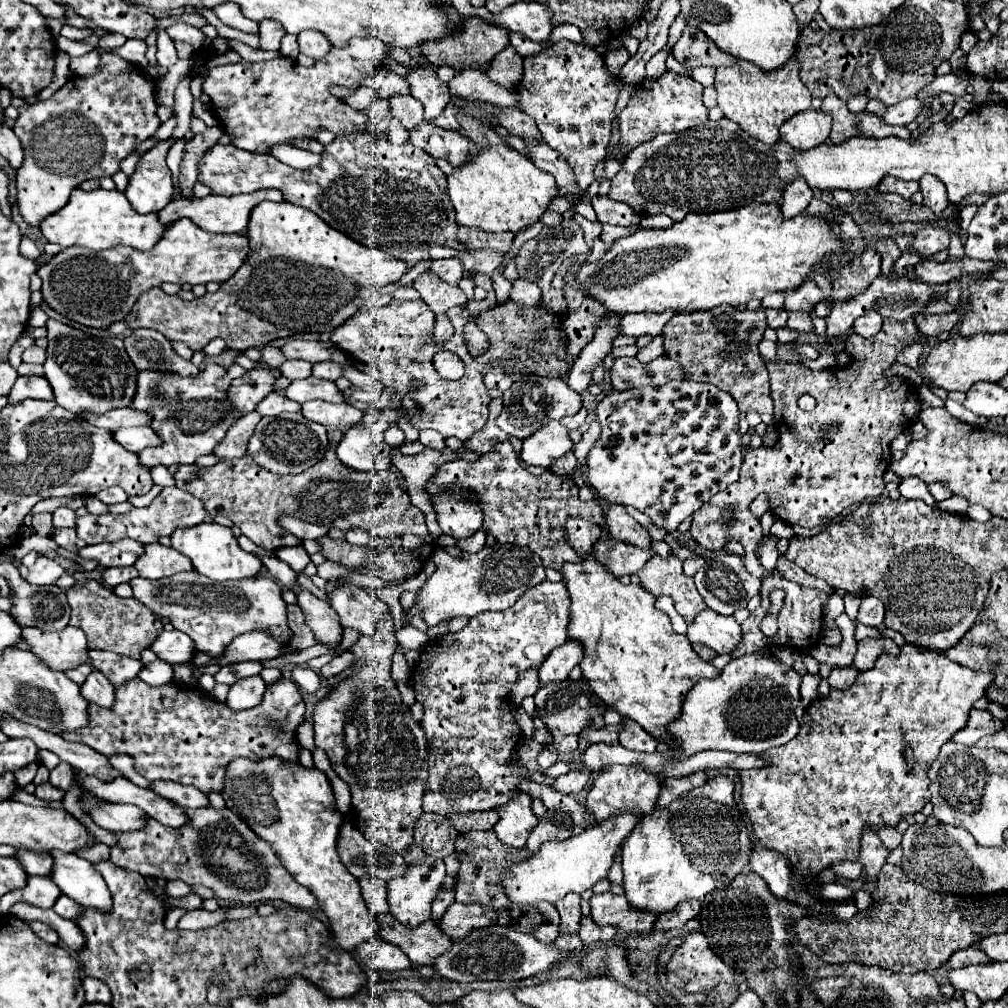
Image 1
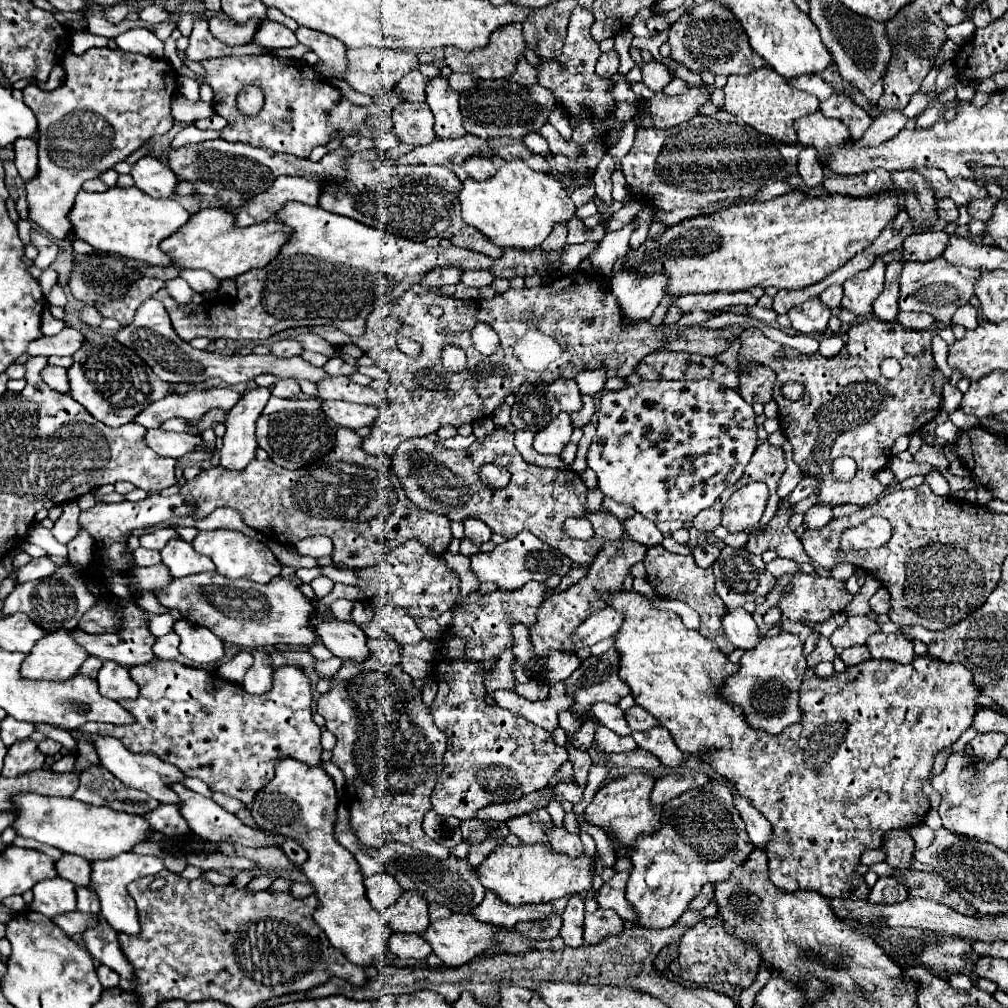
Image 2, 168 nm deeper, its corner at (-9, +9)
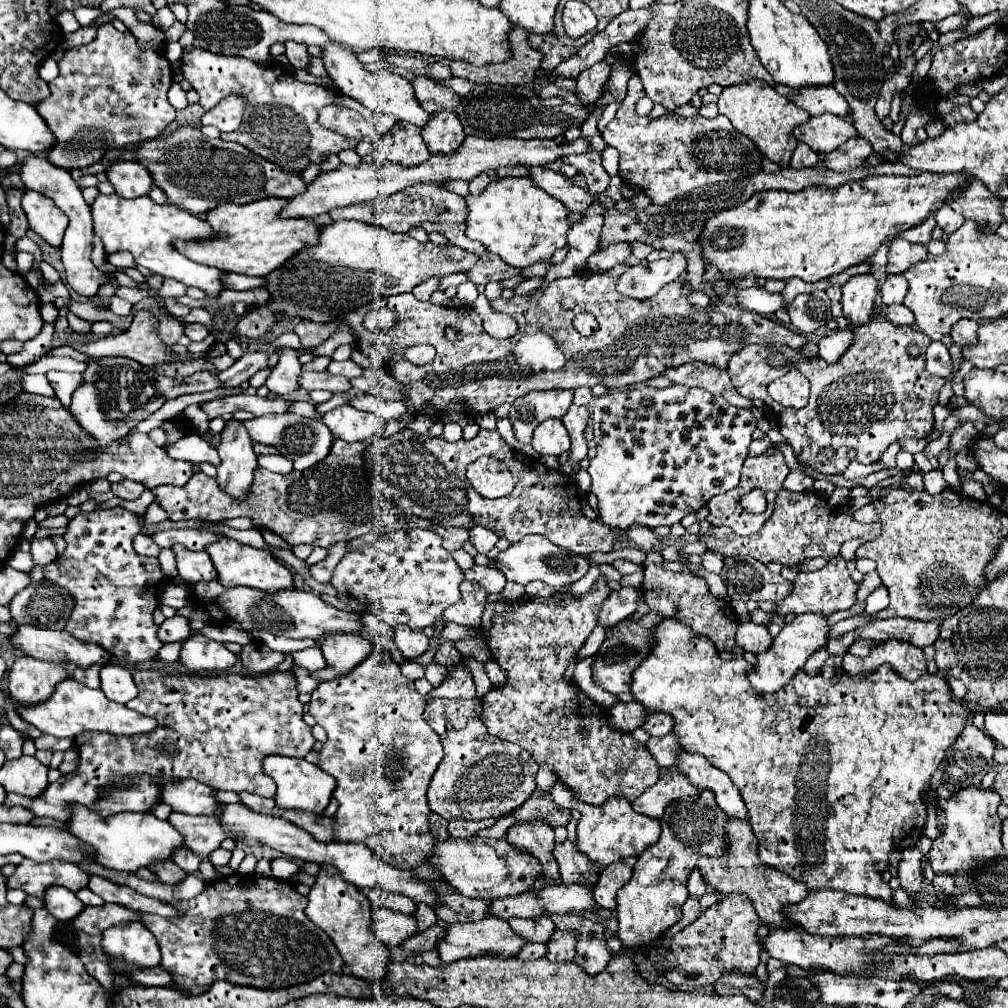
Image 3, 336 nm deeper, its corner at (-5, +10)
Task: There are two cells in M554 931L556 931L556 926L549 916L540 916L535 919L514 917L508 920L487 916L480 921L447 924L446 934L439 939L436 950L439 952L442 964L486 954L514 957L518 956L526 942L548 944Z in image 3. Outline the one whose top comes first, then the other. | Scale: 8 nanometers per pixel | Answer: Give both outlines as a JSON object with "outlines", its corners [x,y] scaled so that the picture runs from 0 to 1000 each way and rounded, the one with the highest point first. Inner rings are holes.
{"outlines":[[[[483,909],[476,914],[443,917],[442,927],[439,928],[438,932],[436,932],[433,942],[436,944],[438,956],[446,956],[456,953],[456,951],[482,946],[491,946],[496,949],[514,948],[521,936],[522,932],[507,922],[504,913]]],[[[536,909],[531,912],[510,910],[504,912],[504,916],[513,928],[522,932],[522,935],[542,936],[552,924],[551,916],[545,909]]]]}

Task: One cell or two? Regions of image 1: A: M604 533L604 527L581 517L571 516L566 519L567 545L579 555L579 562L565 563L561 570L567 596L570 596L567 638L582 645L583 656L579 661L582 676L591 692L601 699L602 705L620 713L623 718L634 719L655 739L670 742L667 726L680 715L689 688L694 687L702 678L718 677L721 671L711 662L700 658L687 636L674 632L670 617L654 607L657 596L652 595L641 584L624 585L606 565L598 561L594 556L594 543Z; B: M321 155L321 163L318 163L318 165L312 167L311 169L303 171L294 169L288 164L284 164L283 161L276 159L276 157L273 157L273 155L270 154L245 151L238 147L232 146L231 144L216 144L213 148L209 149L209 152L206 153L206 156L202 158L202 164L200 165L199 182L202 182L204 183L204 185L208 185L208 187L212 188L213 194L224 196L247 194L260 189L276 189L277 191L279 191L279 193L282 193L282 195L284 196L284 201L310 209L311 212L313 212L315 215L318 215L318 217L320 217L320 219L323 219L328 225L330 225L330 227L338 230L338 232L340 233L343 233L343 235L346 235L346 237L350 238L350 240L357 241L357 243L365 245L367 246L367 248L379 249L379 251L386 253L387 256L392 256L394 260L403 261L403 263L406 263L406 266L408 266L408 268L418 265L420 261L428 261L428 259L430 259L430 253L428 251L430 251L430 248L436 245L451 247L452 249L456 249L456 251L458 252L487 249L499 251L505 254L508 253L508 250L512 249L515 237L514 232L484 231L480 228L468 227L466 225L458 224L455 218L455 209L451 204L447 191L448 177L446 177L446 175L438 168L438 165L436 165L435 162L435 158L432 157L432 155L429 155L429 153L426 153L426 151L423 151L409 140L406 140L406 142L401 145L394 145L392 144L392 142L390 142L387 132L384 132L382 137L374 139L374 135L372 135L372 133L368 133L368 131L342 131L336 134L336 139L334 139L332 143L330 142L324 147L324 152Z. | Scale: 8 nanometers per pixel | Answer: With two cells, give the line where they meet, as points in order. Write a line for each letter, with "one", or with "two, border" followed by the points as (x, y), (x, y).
A: one
B: one

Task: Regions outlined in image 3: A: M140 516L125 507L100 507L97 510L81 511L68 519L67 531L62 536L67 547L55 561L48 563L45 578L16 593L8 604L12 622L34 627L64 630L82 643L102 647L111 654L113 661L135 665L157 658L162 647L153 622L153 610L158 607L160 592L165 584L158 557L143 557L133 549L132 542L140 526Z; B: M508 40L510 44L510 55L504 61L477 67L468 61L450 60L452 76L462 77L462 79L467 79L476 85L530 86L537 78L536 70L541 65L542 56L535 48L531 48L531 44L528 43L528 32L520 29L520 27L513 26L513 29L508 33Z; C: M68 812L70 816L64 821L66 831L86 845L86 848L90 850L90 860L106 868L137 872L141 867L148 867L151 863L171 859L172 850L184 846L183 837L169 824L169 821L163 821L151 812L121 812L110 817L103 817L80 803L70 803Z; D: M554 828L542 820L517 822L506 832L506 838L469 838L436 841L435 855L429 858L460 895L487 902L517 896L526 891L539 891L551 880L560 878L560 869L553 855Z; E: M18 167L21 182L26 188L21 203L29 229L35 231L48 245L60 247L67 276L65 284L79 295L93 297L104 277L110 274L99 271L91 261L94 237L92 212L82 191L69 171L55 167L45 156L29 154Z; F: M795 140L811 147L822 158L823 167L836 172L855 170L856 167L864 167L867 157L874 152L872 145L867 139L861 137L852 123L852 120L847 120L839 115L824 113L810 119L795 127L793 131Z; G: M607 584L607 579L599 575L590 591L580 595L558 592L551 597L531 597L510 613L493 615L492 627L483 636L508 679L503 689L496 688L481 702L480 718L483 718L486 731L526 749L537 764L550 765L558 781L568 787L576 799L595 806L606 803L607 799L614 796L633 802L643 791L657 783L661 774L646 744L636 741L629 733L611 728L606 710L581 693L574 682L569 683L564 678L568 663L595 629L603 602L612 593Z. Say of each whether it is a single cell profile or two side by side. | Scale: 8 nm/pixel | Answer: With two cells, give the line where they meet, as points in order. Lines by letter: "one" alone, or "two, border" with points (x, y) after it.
A: two, border (45, 578), (62, 586), (74, 600), (74, 607), (64, 625), (64, 629)
B: one
C: one
D: two, border (506, 838), (522, 850), (530, 852), (540, 863), (543, 880), (538, 881), (532, 889)
E: two, border (26, 190), (31, 189), (45, 194), (67, 217), (67, 226), (64, 230), (60, 246)
F: two, border (857, 133), (854, 137), (849, 138), (821, 157)
G: one

